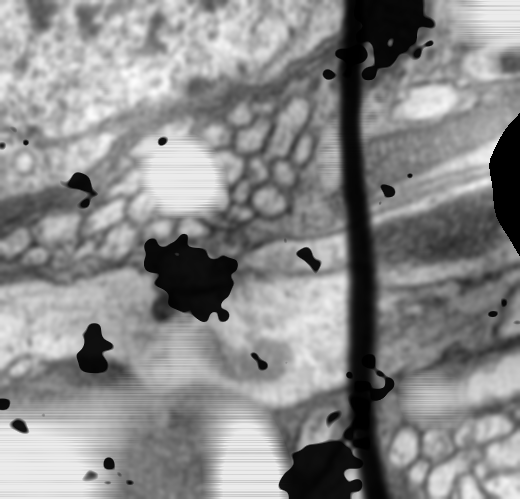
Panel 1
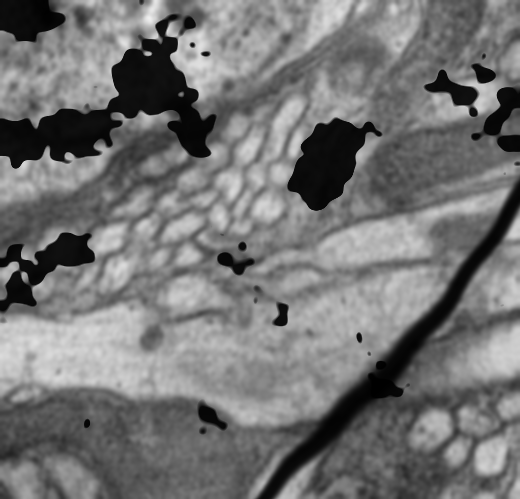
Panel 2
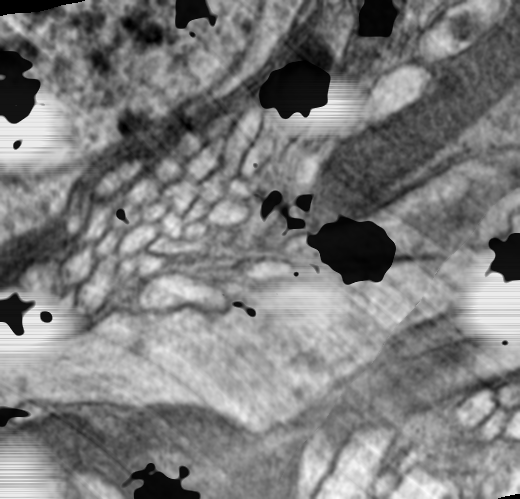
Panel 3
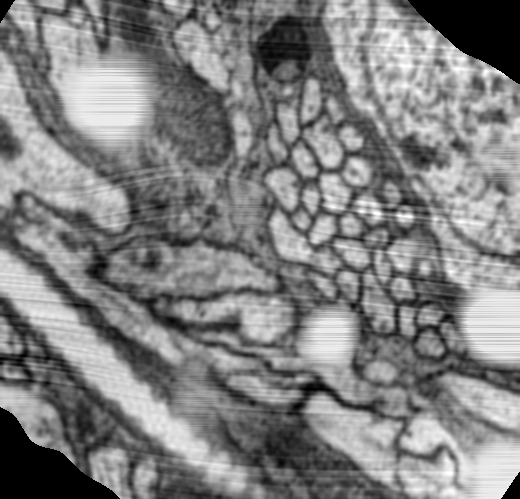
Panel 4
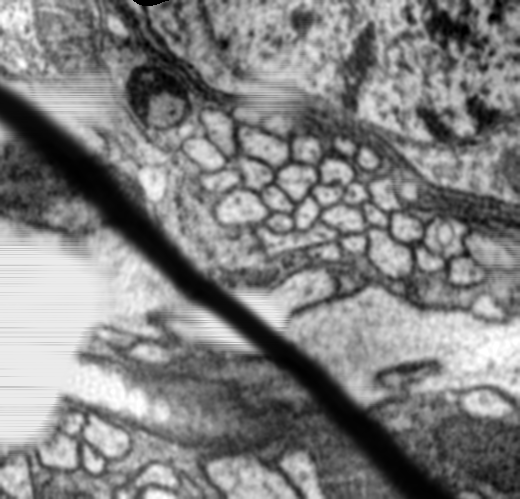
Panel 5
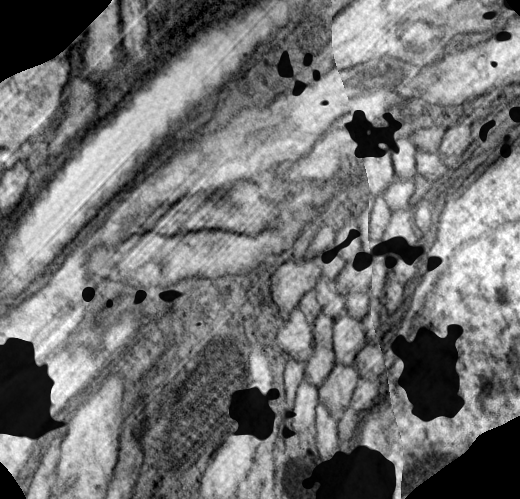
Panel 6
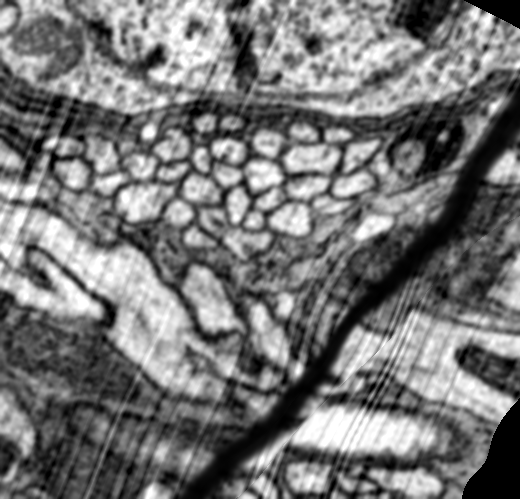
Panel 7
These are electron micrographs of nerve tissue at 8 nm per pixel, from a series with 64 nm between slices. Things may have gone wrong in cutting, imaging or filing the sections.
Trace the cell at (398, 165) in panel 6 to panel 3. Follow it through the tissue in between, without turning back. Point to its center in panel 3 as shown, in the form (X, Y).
(67, 306)

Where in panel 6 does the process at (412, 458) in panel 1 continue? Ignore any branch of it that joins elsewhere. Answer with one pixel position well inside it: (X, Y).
(8, 190)

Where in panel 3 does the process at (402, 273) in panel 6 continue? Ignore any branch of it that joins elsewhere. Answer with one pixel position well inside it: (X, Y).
(110, 184)

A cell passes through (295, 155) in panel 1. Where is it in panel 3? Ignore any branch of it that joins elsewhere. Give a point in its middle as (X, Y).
(263, 148)

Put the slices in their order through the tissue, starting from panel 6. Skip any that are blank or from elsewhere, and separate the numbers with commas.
6, 4, 7, 5, 3, 2, 1

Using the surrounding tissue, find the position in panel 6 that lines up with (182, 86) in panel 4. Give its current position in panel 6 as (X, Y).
(202, 440)

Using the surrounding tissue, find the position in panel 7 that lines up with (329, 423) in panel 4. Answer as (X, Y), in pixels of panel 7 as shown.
(84, 312)

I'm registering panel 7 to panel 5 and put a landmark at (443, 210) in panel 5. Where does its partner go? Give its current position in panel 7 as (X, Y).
(104, 132)

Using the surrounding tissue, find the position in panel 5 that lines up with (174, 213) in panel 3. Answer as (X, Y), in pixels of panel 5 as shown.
(308, 203)

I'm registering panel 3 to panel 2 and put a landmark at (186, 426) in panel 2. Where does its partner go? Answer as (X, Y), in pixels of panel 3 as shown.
(207, 441)

